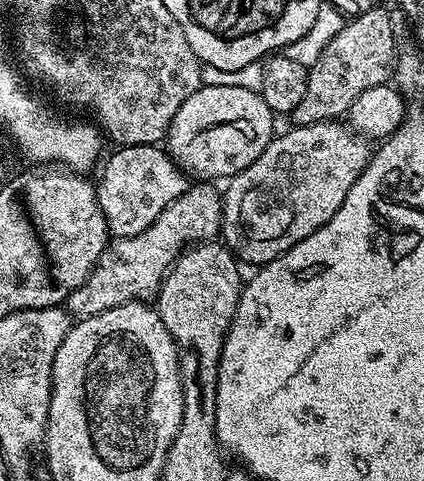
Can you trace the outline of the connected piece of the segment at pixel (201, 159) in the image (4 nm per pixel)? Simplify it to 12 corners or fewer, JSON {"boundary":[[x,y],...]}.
{"boundary":[[201,84],[166,151],[196,179],[231,179],[266,151],[255,88]]}

